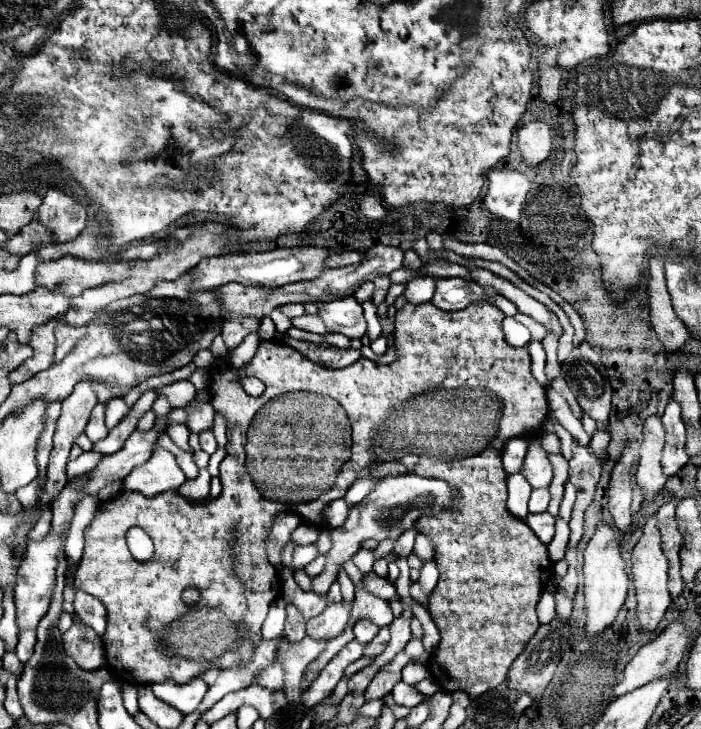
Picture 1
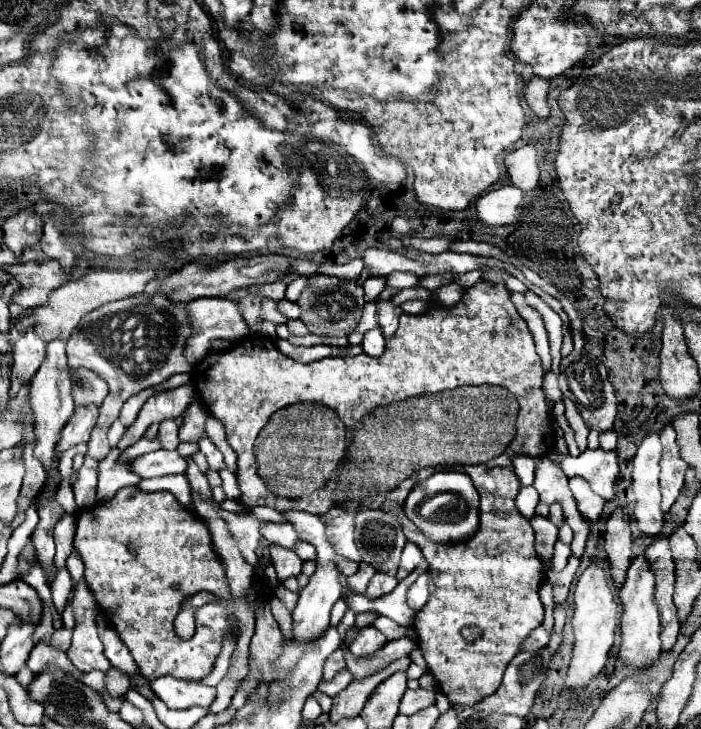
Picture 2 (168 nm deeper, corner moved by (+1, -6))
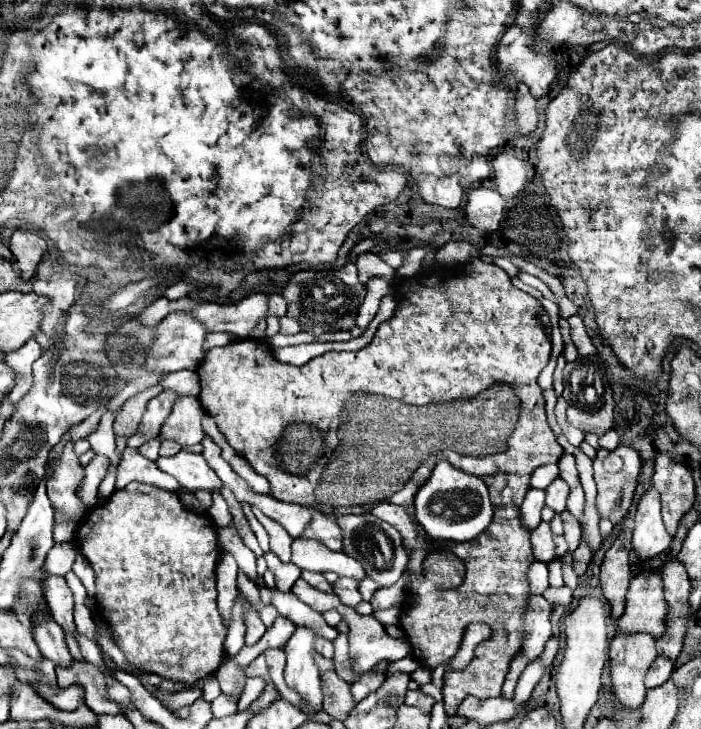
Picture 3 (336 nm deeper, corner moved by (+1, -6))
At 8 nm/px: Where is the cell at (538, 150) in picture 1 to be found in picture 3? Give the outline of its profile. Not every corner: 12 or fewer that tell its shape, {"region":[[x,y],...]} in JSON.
{"region":[[512,153],[496,155],[492,179],[504,199],[526,185],[530,165]]}

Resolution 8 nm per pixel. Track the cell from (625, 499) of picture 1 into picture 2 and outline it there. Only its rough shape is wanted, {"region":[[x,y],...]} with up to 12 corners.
{"region":[[626,507],[606,519],[606,555],[620,587],[632,561],[632,531]]}

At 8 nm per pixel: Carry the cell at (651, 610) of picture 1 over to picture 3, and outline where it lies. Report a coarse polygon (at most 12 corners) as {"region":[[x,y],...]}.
{"region":[[648,633],[610,641],[612,691],[626,711],[644,703],[656,659]]}

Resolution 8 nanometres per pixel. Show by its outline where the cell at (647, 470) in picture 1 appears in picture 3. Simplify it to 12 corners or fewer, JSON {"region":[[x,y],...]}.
{"region":[[654,487],[638,503],[634,553],[648,561],[672,543]]}

